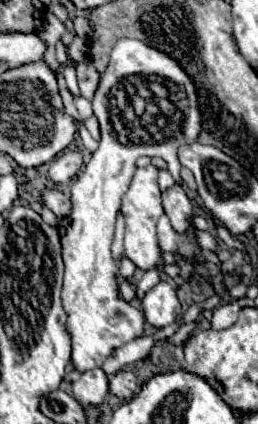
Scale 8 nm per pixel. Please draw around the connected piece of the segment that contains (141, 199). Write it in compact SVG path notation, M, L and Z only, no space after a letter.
M153 164L145 166L145 168L137 168L133 182L129 186L129 190L123 196L121 202L121 212L125 216L127 222L127 232L125 232L125 254L127 258L141 270L151 270L157 266L157 262L161 260L161 250L157 244L157 232L155 232L155 224L157 218L163 214L163 206L161 206L161 190L157 186L157 174L159 168L155 168Z

